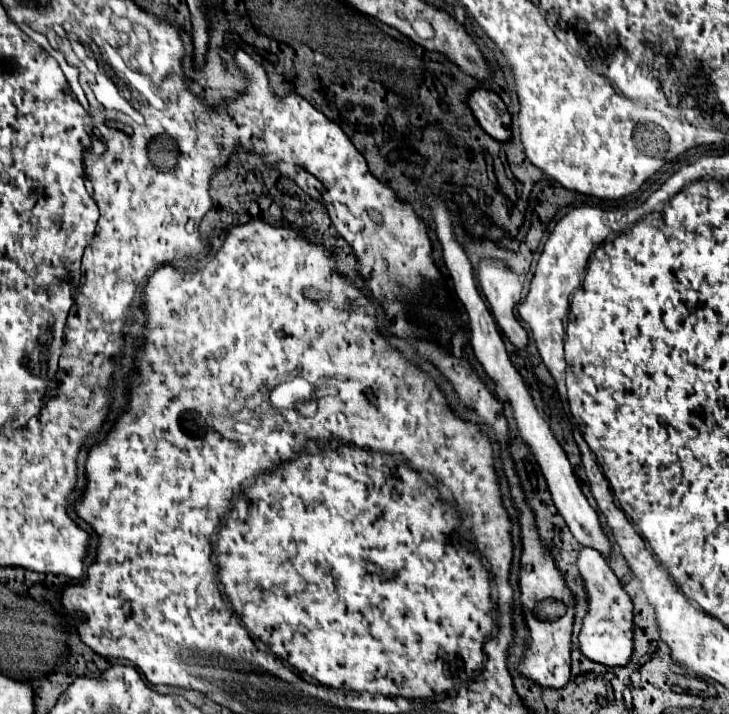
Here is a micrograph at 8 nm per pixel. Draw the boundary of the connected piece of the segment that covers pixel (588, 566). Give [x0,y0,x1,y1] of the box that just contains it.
[577,547,633,667]

